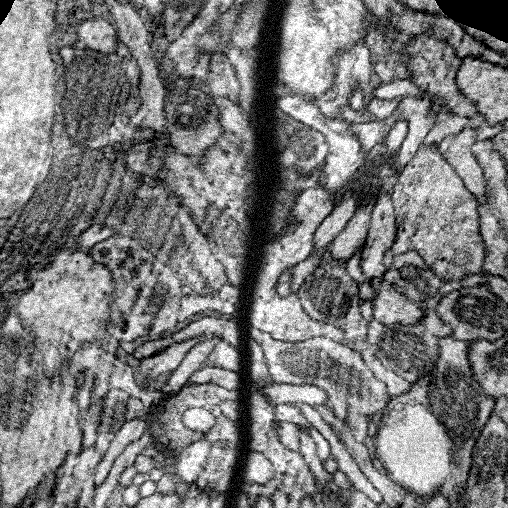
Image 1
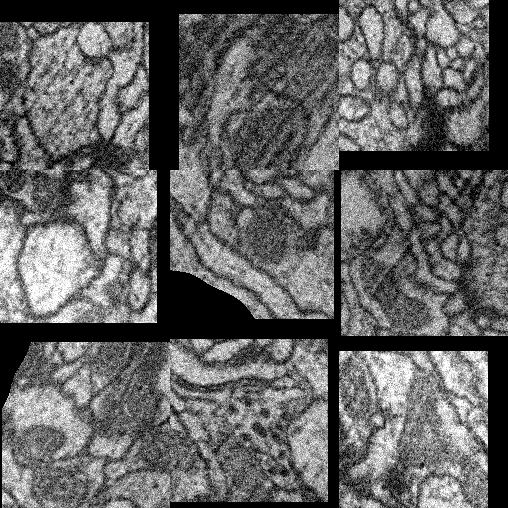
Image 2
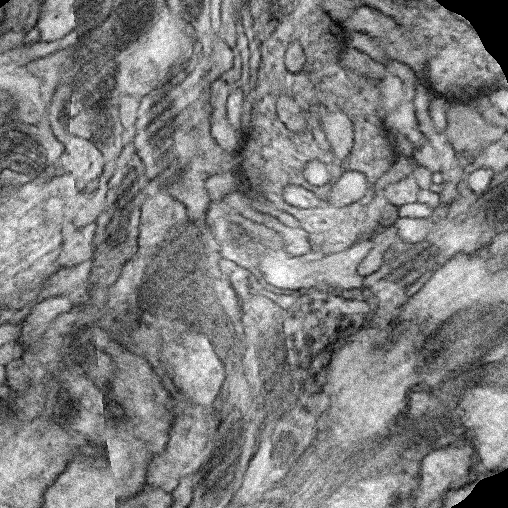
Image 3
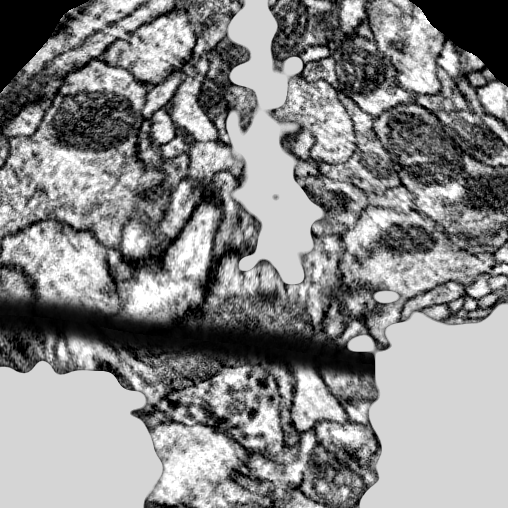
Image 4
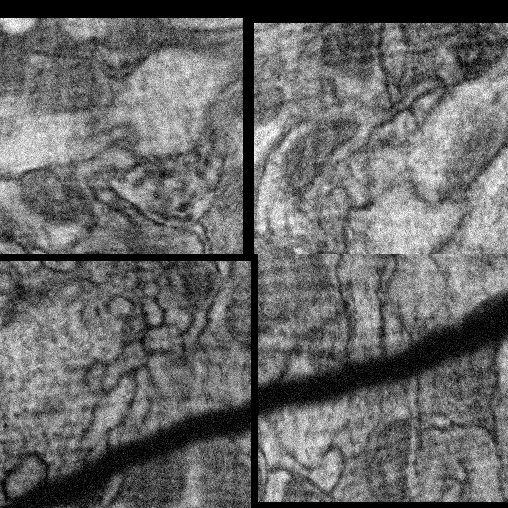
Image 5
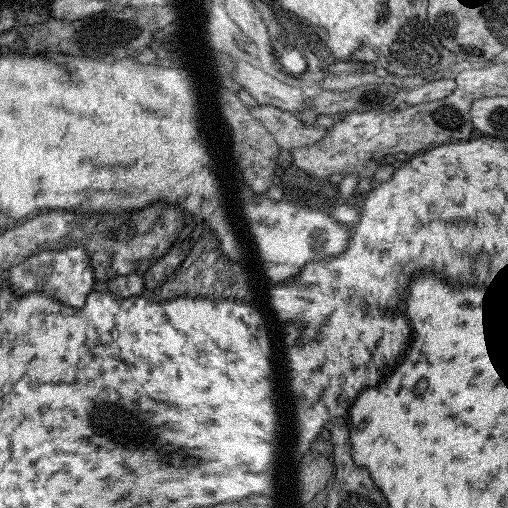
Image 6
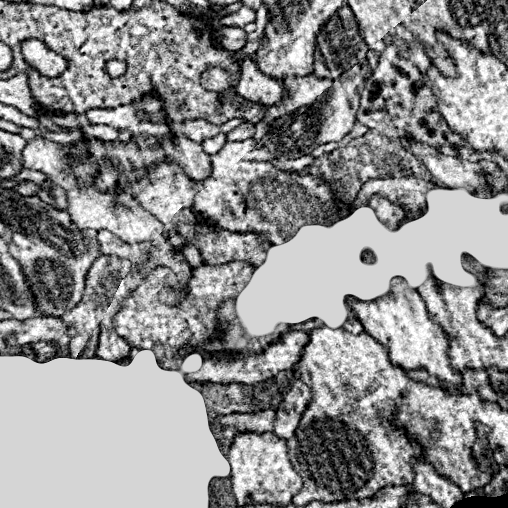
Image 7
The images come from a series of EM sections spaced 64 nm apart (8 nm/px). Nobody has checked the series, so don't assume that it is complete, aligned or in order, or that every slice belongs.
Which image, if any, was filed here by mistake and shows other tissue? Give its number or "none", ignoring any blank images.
6

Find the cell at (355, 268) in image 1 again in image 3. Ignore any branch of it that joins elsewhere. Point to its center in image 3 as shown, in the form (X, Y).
(64, 281)

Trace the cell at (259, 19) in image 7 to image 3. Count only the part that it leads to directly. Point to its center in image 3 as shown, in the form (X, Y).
(418, 210)

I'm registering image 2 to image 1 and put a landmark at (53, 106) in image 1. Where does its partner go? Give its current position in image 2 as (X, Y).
(315, 154)

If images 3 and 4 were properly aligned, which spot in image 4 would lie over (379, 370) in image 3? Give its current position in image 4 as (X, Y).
(211, 478)

